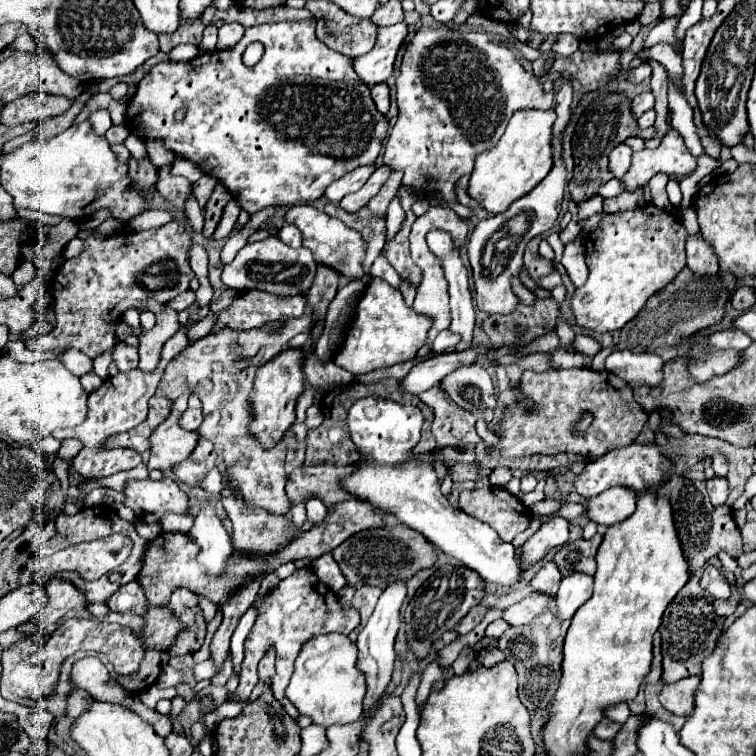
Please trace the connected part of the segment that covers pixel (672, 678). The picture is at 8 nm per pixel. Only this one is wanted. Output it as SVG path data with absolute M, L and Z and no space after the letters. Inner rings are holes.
M692 574L688 584L678 592L678 596L668 604L660 634L662 634L662 656L664 656L664 682L676 682L680 678L700 674L702 662L712 654L716 640L722 634L724 620L736 610L738 600L730 596L728 600L706 598L700 588L700 574Z

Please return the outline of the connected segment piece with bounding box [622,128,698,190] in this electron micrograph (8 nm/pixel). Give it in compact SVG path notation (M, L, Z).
M668 130L668 134L662 138L660 146L654 150L640 150L634 152L632 156L632 166L626 174L626 178L622 178L622 182L626 184L626 190L634 190L638 186L646 186L648 180L658 174L658 172L666 172L668 176L688 176L694 172L694 168L698 166L698 158L692 156L692 152L686 148L684 138L678 130Z

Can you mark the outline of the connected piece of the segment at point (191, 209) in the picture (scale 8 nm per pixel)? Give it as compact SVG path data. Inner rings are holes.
M193 193L190 194L186 202L186 215L188 223L196 233L202 232L204 226L204 215L199 207L198 202L195 200Z

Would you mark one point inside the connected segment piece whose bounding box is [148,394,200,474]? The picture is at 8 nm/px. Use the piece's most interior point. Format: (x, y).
(171, 444)

